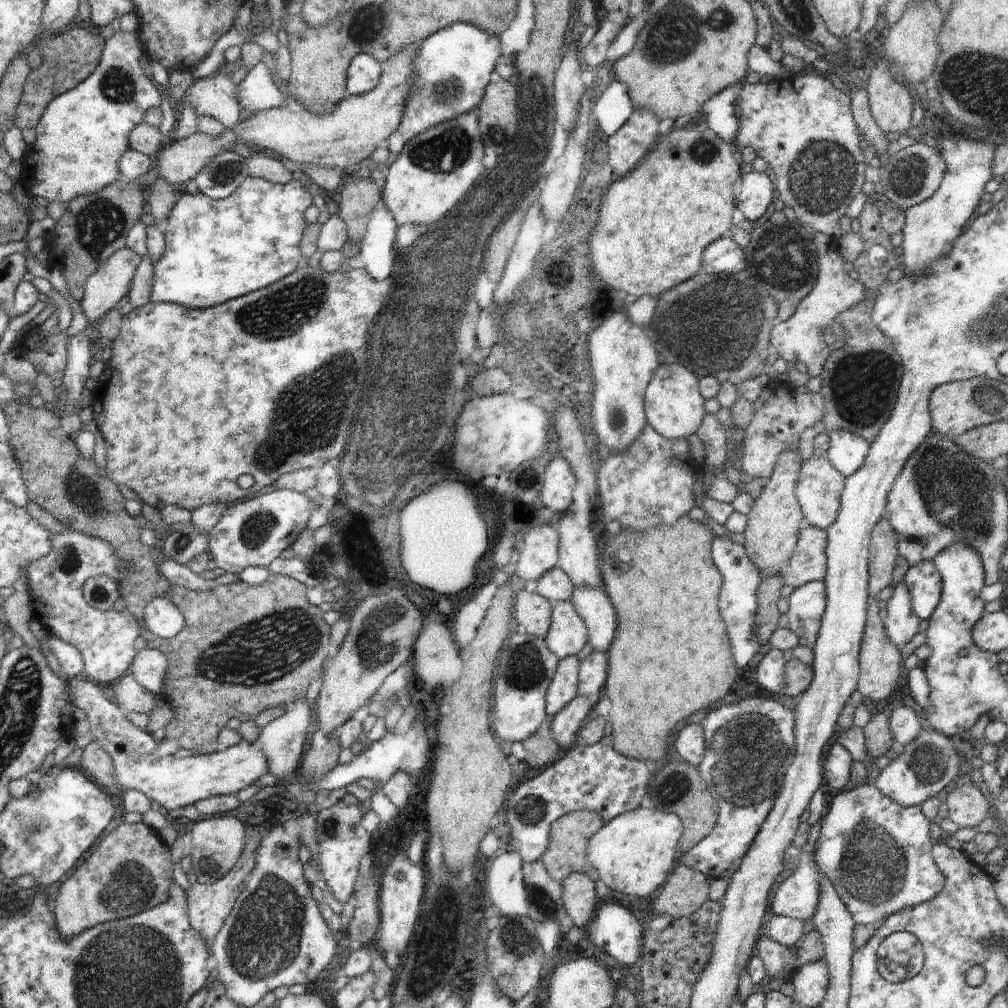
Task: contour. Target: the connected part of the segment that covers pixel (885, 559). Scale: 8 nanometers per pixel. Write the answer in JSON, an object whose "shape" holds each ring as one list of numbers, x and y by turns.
{"shape":[[882,519,872,530,867,570,868,594,879,601,880,593,893,585,896,560,899,558,897,538,888,520]]}

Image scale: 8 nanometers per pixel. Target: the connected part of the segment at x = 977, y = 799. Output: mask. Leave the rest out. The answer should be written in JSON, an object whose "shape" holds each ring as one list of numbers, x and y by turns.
{"shape":[[962,779,962,783,954,788,946,803,946,818,950,818,959,828,977,827,982,820,992,815,989,796,970,780]]}

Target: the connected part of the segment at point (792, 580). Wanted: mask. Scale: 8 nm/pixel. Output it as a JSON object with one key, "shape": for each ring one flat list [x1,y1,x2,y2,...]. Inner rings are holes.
{"shape":[[803,524,796,548,785,565,783,586,798,589,812,581,824,581,827,574,827,532]]}

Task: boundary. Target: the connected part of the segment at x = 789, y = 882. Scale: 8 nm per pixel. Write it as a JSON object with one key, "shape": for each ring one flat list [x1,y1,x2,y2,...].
{"shape":[[821,824,811,826,807,843,801,848,798,868,786,878,772,898,772,914,806,920,813,917,819,899,819,878,822,872,814,860]]}

